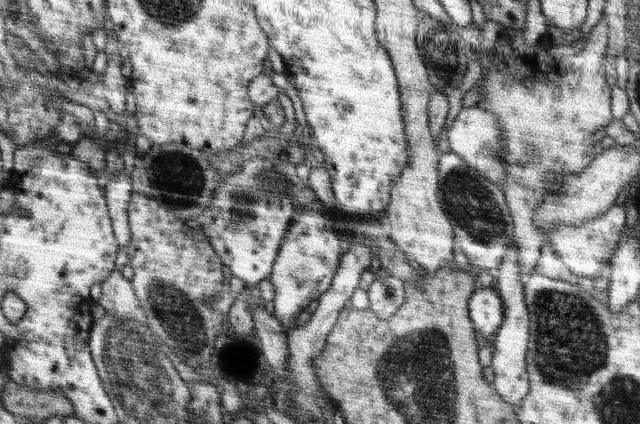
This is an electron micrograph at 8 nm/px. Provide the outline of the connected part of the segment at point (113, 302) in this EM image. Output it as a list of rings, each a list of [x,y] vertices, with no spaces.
[[[120,268],[100,284],[102,296],[97,301],[97,308],[105,314],[109,312],[119,320],[134,319],[148,327],[145,312],[139,305],[132,283],[122,276]]]

